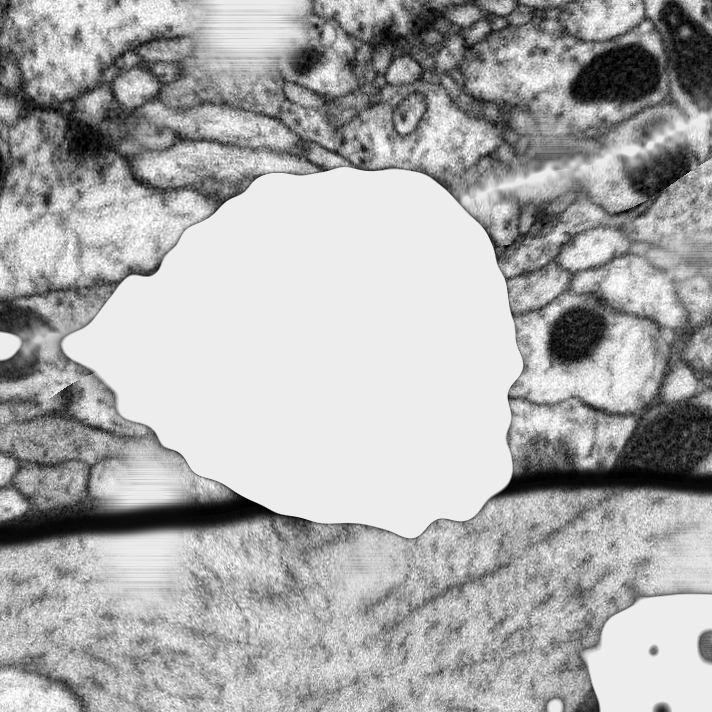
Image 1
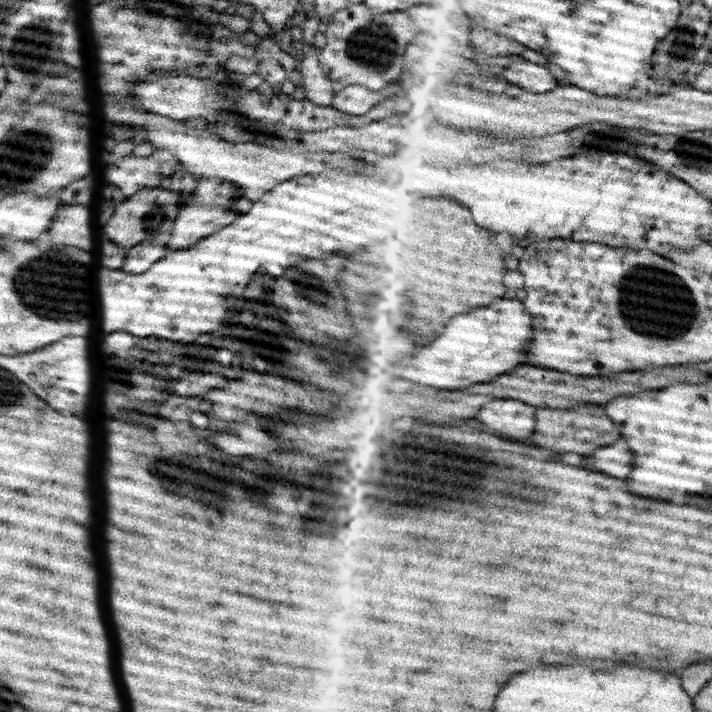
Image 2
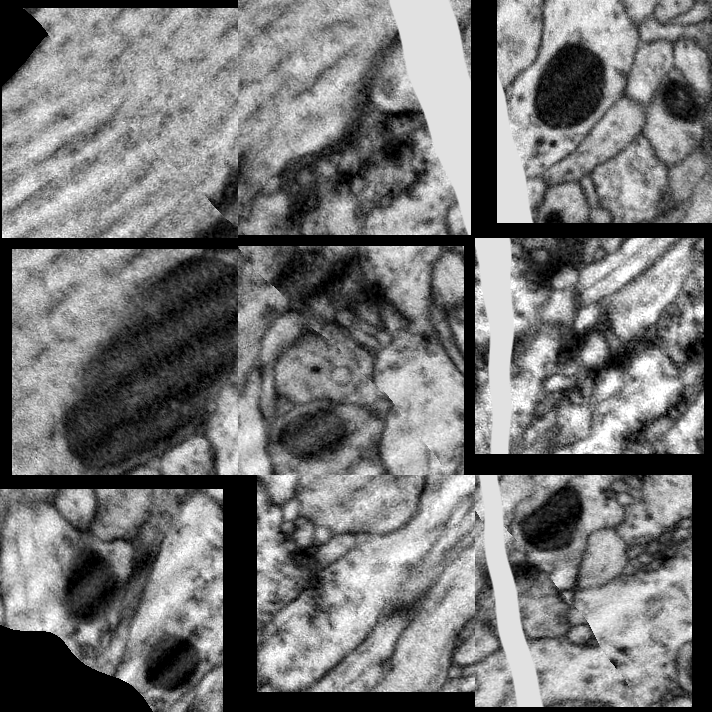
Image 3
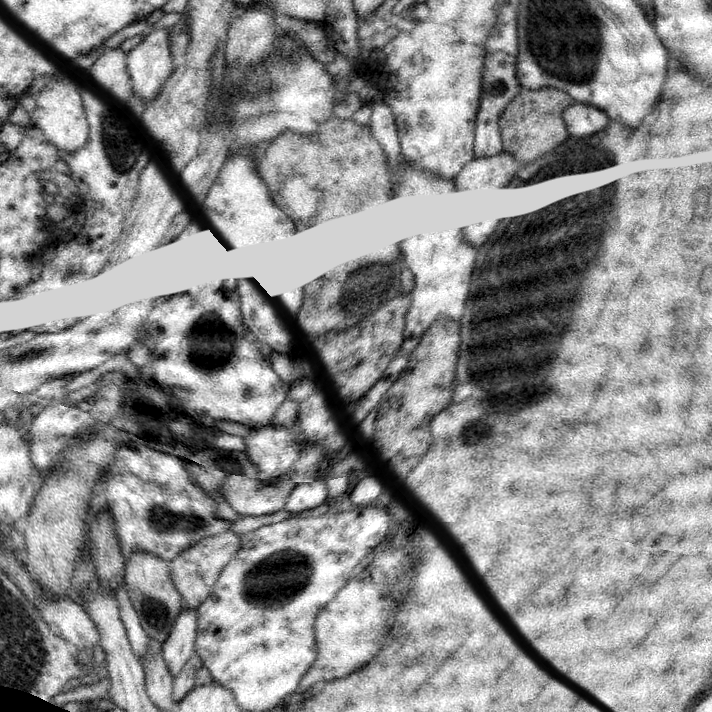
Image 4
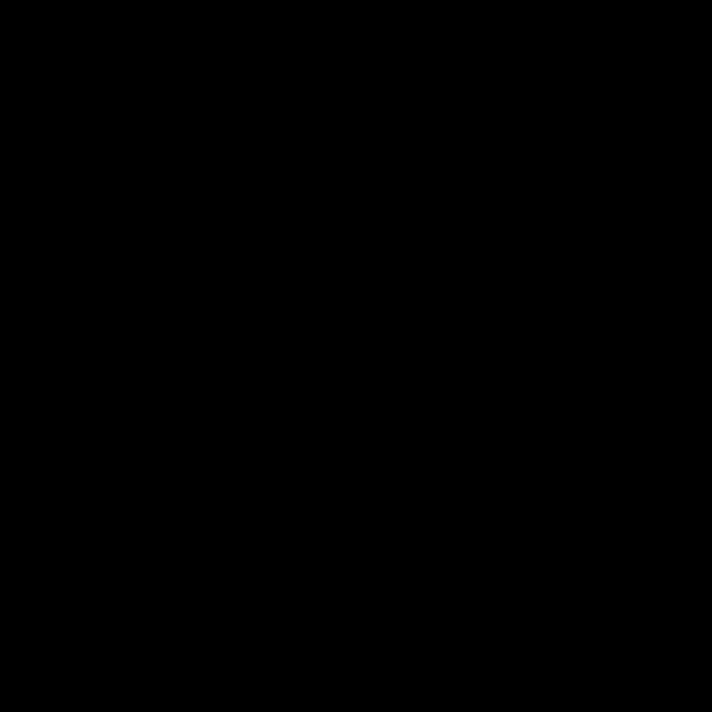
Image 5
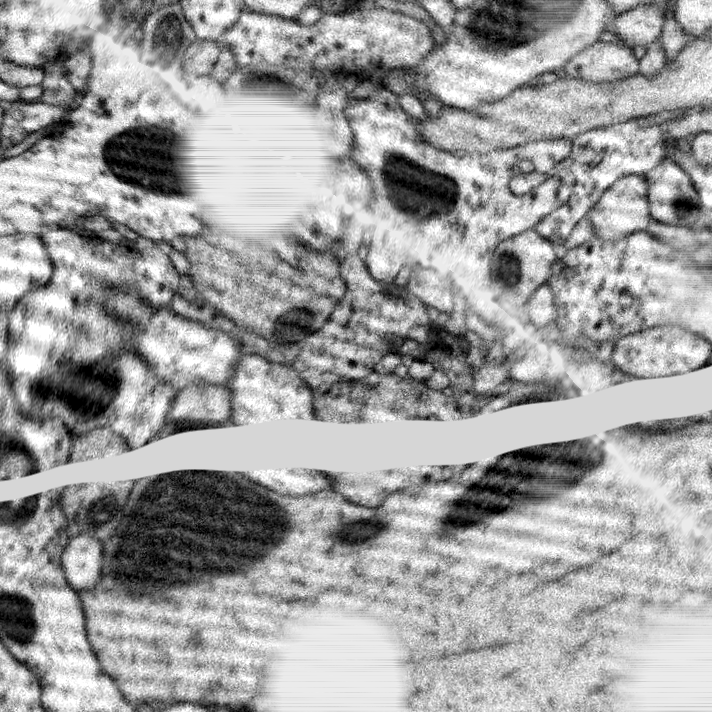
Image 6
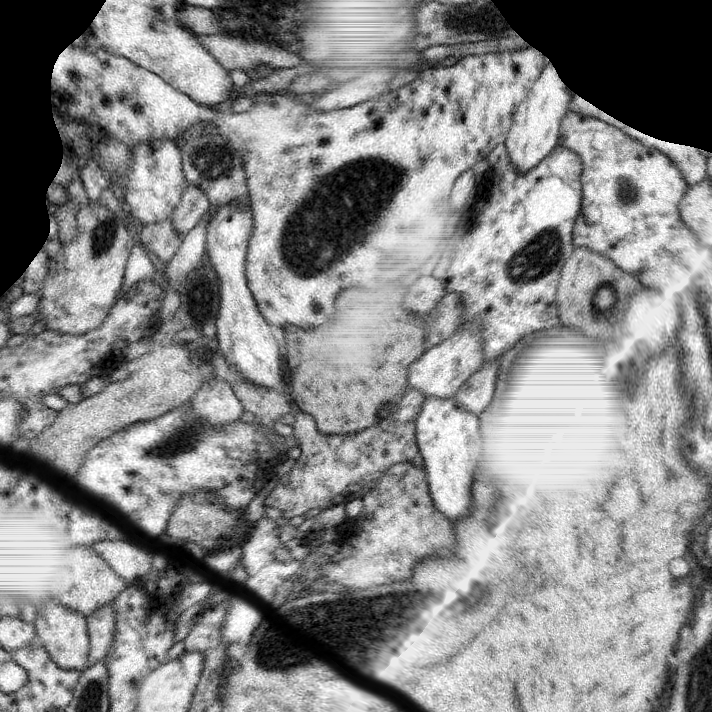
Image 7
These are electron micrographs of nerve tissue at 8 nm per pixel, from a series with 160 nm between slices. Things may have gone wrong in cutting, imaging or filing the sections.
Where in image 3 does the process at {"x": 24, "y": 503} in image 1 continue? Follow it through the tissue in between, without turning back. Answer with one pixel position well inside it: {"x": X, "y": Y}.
{"x": 78, "y": 504}

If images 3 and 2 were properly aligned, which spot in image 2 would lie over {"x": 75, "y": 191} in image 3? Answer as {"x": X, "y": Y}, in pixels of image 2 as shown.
{"x": 317, "y": 657}

